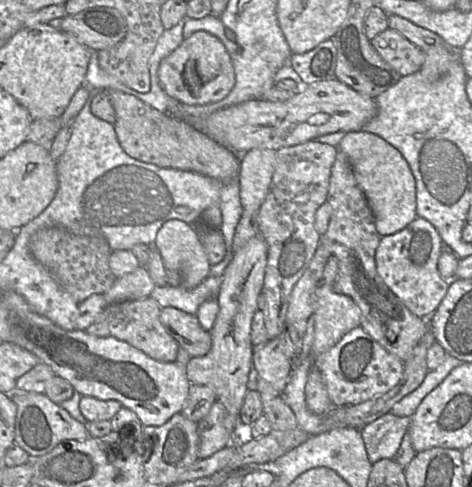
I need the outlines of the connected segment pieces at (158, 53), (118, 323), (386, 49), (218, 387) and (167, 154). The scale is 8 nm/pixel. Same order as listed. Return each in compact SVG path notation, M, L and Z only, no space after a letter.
M183 18L181 19L175 26L173 26L170 29L165 29L164 32L161 34L161 36L158 39L158 42L156 44L156 47L153 51L153 57L150 62L150 86L151 90L153 91L154 94L157 95L157 91L159 89L162 89L160 86L159 78L158 78L158 69L160 62L163 58L167 57L170 55L184 40L183 37L183 27L187 19L192 19L192 18Z
M151 296L110 304L85 331L93 336L114 337L125 341L154 360L176 362L180 345L161 323L161 309Z
M387 28L370 41L382 59L402 77L416 73L425 62L425 52L396 30Z
M259 234L252 237L240 250L234 253L232 261L223 273L220 291L217 296L219 312L210 332L211 349L204 356L191 358L186 365L187 376L191 384L211 387L217 395L217 400L222 402L228 414L237 418L239 418L244 398L251 388L253 379L252 359L254 346L251 341L251 324L257 308L258 297L263 290L267 255L267 243Z
M102 90L108 95L115 111L114 128L122 149L132 158L152 163L159 167L196 172L222 182L236 177L239 179L240 158L220 146L204 133L196 130L182 120L152 108L137 97L120 90Z

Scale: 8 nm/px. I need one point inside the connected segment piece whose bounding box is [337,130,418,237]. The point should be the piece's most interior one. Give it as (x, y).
(384, 176)

